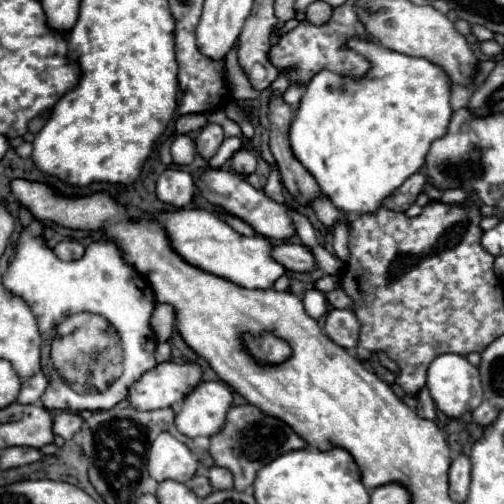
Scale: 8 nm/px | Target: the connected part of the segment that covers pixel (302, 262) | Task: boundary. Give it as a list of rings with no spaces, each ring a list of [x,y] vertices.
[[[299,242],[275,244],[273,246],[273,260],[277,260],[281,266],[285,266],[291,272],[309,272],[317,266],[313,254]]]

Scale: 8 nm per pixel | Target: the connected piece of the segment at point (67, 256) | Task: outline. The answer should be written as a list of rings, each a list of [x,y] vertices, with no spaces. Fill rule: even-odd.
[[[65,240],[65,242],[59,242],[59,244],[53,248],[53,252],[55,252],[61,260],[77,260],[77,258],[83,256],[85,246],[79,244],[79,242],[73,242],[73,240]]]

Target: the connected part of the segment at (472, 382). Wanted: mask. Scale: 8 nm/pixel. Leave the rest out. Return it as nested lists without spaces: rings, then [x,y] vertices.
[[[441,354],[431,362],[427,370],[427,388],[435,406],[449,418],[459,418],[465,412],[473,412],[483,400],[479,370],[459,354]]]

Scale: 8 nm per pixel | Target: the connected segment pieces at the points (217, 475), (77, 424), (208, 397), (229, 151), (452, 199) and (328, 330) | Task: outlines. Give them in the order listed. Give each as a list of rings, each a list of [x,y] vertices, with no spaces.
[[[211,466],[209,472],[207,472],[209,480],[211,480],[211,486],[215,490],[229,490],[233,488],[233,476],[227,468],[219,468],[219,466]]]
[[[59,412],[55,418],[53,418],[53,434],[55,436],[61,436],[65,440],[71,440],[73,434],[81,428],[83,424],[83,418],[75,412]]]
[[[199,382],[189,396],[185,396],[179,414],[175,416],[175,426],[185,436],[211,436],[223,428],[225,414],[231,408],[231,390],[225,382]]]
[[[225,138],[225,142],[219,148],[219,152],[209,160],[209,168],[221,168],[233,156],[233,152],[239,150],[239,148],[241,148],[239,138]]]
[[[445,190],[441,202],[445,204],[463,204],[467,200],[467,192],[463,190]]]
[[[331,310],[325,318],[325,334],[341,348],[355,348],[359,340],[359,320],[353,310]]]

